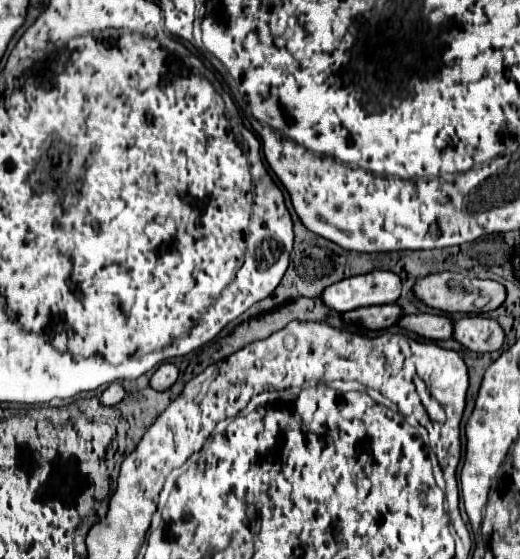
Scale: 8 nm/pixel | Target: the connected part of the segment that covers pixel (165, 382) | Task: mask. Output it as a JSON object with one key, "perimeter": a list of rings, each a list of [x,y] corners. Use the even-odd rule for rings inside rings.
{"perimeter":[[[162,364],[150,378],[150,386],[158,392],[168,390],[178,378],[178,368],[174,364]]]}

